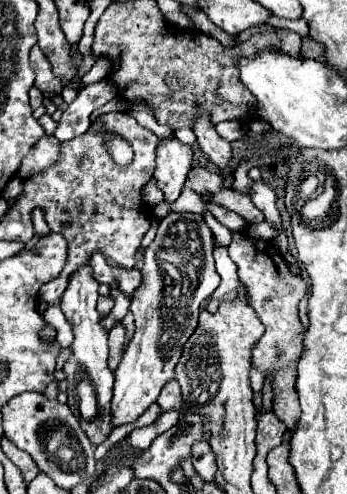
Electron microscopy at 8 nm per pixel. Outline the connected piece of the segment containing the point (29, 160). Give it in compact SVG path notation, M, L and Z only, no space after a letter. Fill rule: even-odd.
M45 134L23 158L21 168L19 168L19 176L21 178L29 178L31 174L43 172L49 166L52 166L59 159L61 143L53 136Z

